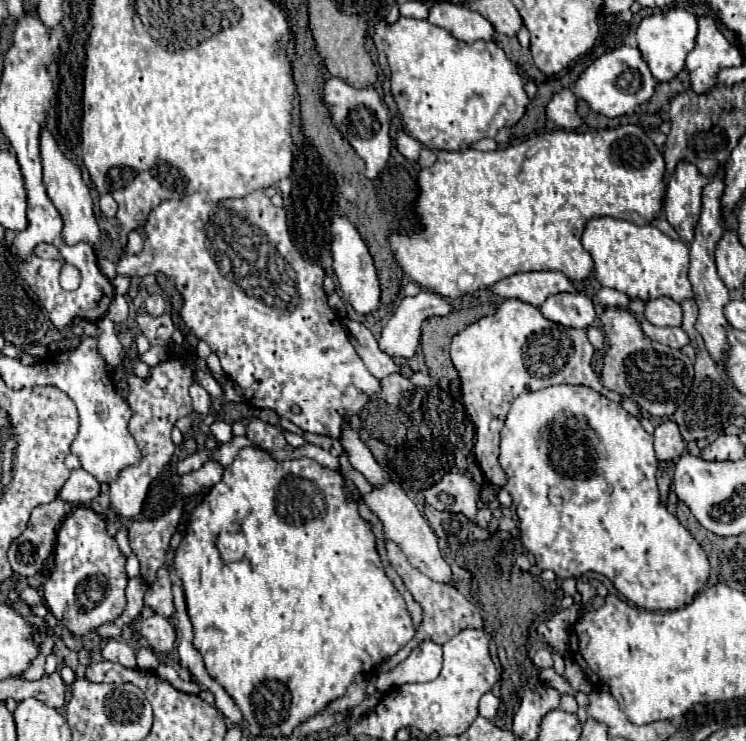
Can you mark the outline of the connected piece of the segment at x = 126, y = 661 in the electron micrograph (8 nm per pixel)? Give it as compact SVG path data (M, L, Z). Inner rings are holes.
M108 640L102 648L102 658L110 660L110 662L118 662L126 668L136 668L136 656L134 650L126 644L126 642L118 642L118 640Z

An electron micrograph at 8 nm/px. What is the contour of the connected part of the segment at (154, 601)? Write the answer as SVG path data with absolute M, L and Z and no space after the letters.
M176 531L170 541L169 549L166 553L166 562L154 580L154 584L148 586L144 594L144 606L152 608L156 614L170 618L174 614L174 604L172 604L172 582L170 579L169 568L173 564L175 551L180 545L183 533Z

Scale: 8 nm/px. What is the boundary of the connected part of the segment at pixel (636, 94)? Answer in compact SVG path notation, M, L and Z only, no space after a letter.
M622 46L612 52L606 52L596 62L592 62L576 80L574 92L584 102L588 102L590 110L604 114L608 118L616 118L616 116L632 114L638 104L650 100L650 96L654 94L654 86L656 86L656 80L650 72L648 64L642 60L640 50Z

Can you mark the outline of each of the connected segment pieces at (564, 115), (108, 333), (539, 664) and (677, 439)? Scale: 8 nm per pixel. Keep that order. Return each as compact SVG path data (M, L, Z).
M560 90L554 94L546 106L546 116L564 130L574 130L582 124L580 116L576 114L576 96L572 90Z
M102 318L98 322L98 328L100 328L100 336L98 336L98 350L100 354L106 358L106 362L110 366L118 366L120 364L120 340L118 336L114 334L114 328L112 328L112 322L108 318Z
M538 648L536 654L532 656L532 664L540 670L544 668L552 668L552 654L548 652L548 648Z
M666 420L654 430L654 450L658 460L678 460L686 452L686 442L674 420Z

